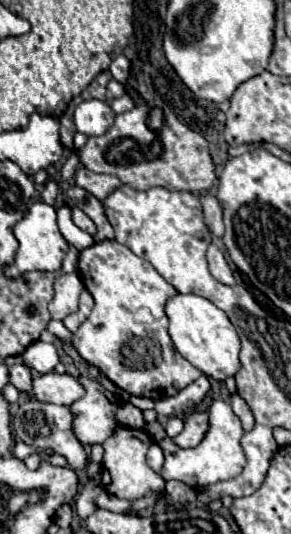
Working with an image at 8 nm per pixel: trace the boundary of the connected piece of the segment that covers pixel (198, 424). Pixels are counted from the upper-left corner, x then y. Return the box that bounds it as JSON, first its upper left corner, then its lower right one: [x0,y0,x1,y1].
[172,411,208,447]

